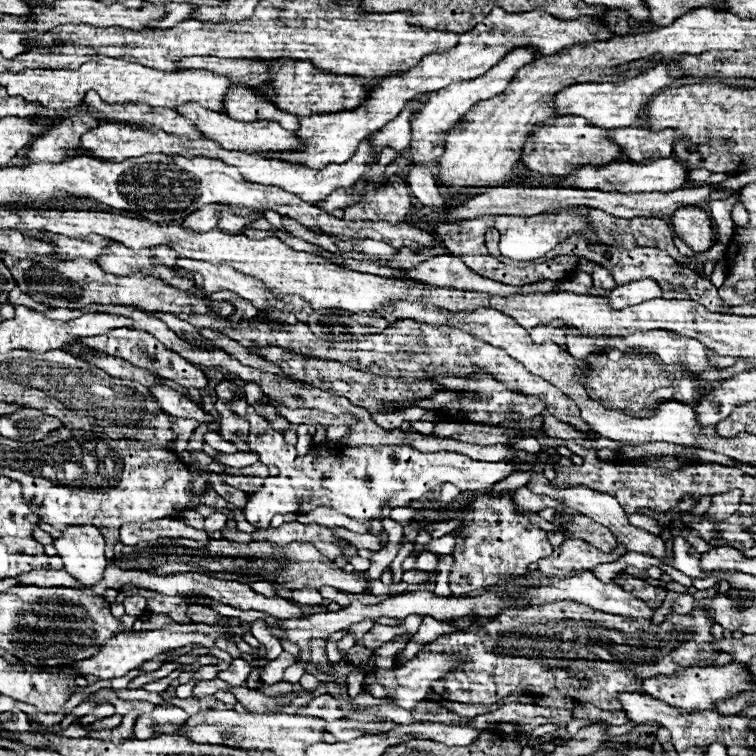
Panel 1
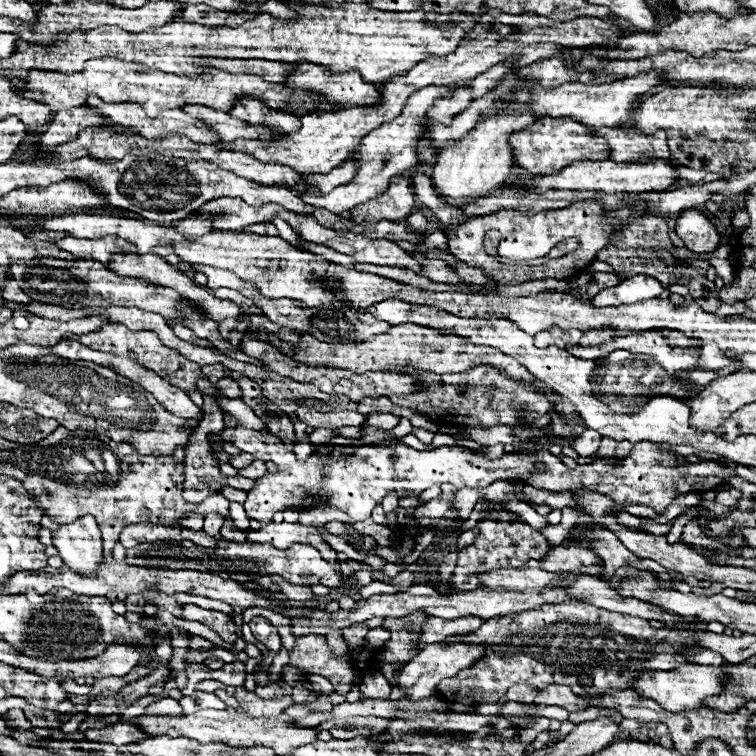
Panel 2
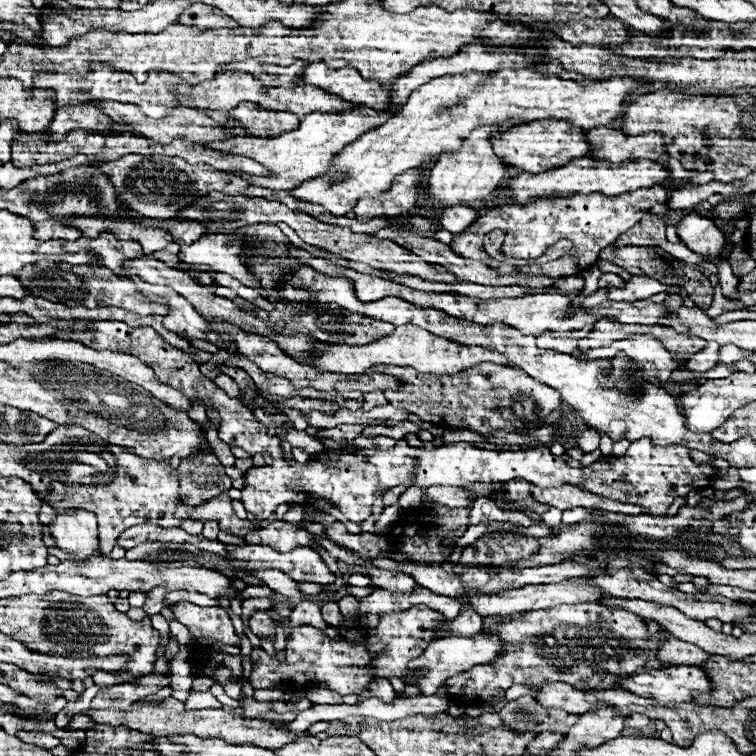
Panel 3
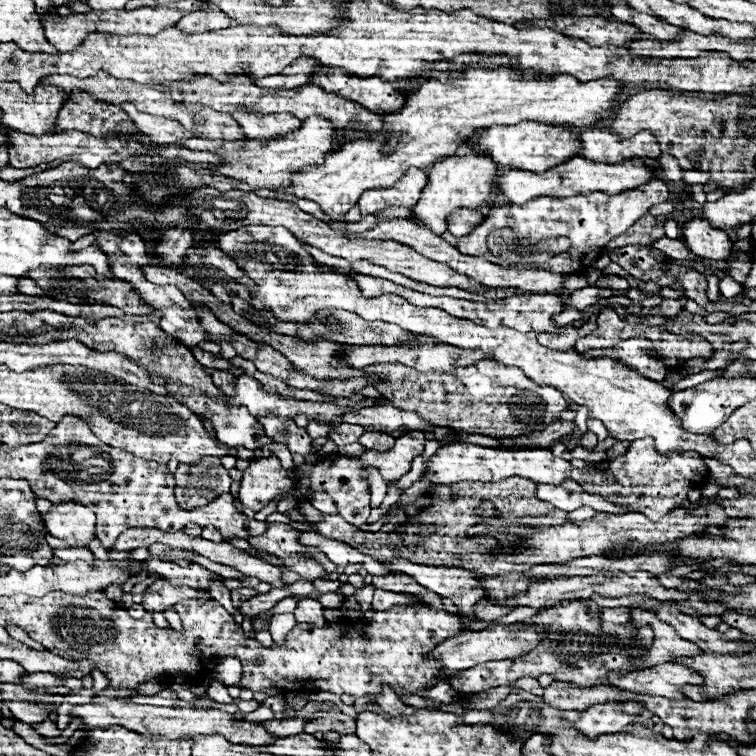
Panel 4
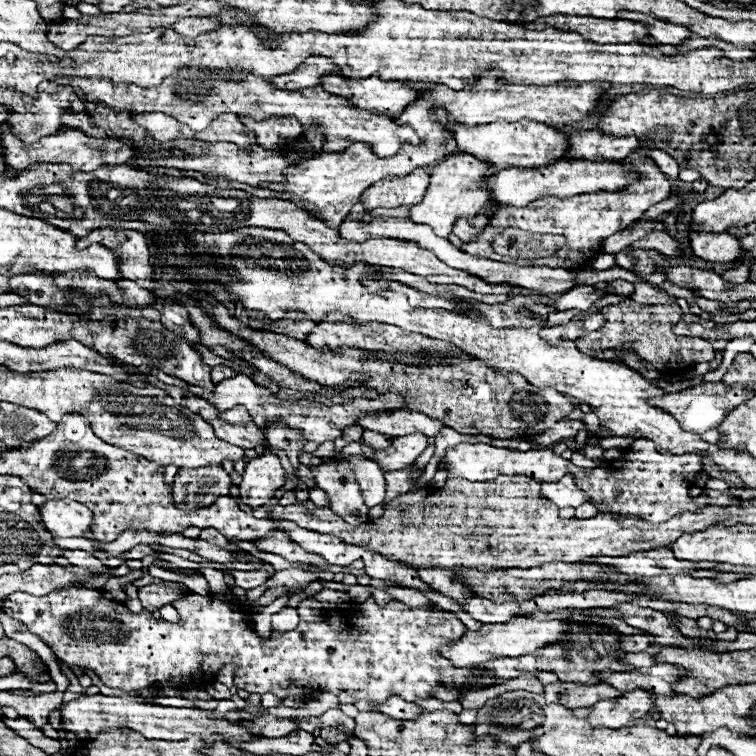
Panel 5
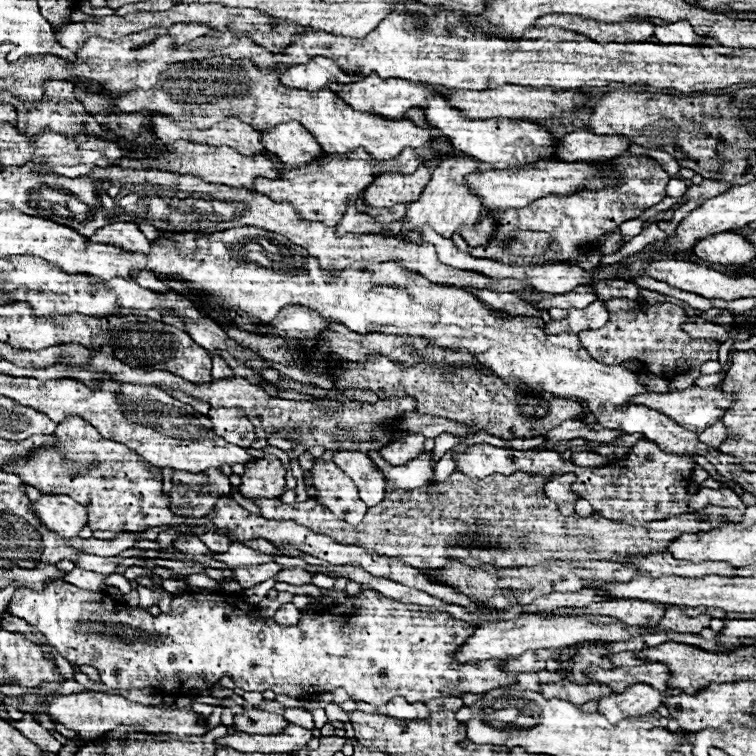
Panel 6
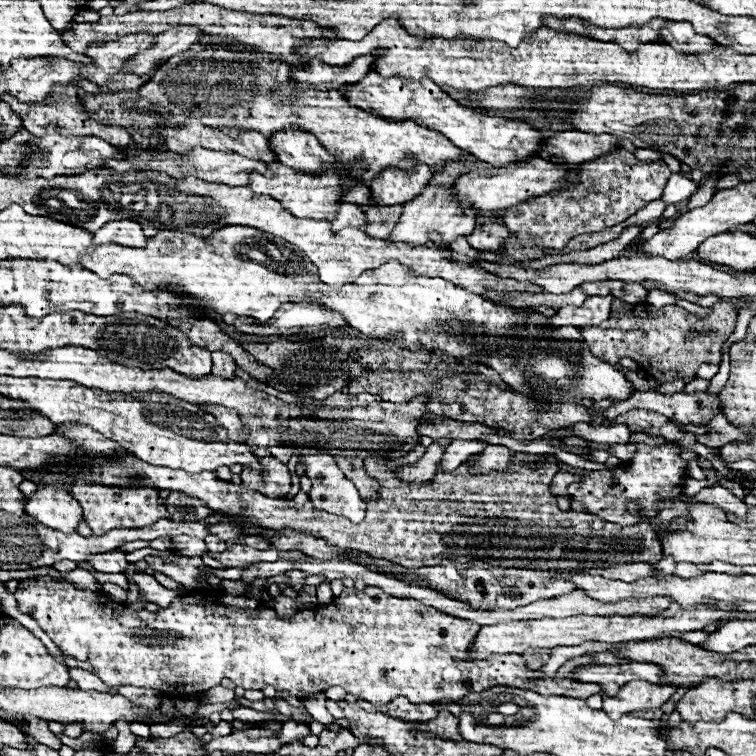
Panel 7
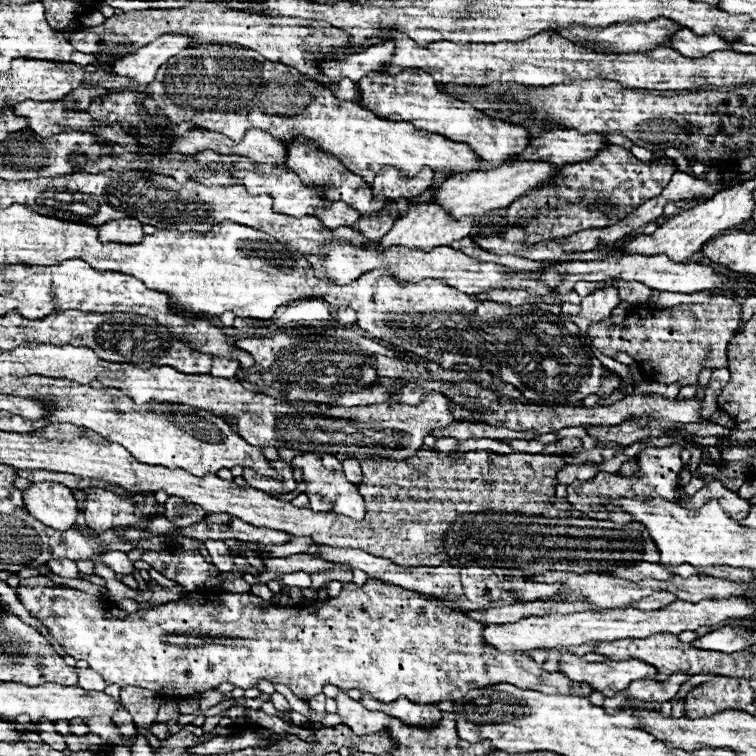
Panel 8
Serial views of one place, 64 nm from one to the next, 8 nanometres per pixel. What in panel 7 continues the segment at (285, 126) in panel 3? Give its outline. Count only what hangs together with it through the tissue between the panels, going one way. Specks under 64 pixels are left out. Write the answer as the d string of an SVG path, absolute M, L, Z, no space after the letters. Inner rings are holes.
M288 126L280 132L274 132L270 138L270 146L278 156L278 162L282 162L288 168L304 170L304 172L324 172L334 162L328 152L320 146L320 142L300 130L298 126Z

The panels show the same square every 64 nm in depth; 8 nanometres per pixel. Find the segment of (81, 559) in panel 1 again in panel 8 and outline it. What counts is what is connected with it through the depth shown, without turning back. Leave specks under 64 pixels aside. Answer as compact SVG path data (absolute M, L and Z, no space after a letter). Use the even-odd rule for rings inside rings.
M34 482L24 492L26 510L54 530L70 530L76 524L78 502L66 486L58 482Z

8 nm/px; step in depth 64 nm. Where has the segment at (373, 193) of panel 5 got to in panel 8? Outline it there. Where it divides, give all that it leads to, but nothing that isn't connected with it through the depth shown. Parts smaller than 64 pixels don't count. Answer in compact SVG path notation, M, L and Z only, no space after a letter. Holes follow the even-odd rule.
M382 168L372 182L374 196L384 196L386 200L396 202L398 198L416 198L424 190L430 188L434 172L430 168L422 168L416 176L408 178L396 168Z

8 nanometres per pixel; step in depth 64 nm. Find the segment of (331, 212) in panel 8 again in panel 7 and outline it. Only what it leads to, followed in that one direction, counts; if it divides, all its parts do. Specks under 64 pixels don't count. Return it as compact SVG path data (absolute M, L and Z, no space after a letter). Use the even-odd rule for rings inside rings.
M340 204L338 208L338 214L336 214L336 220L332 220L332 230L334 232L340 232L344 228L358 228L362 230L364 226L368 224L368 218L366 214L356 206L356 204Z

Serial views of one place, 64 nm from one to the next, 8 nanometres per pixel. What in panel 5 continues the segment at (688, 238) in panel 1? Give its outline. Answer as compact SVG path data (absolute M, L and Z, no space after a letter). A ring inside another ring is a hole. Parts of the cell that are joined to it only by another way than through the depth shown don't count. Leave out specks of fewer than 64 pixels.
M690 232L692 252L708 262L734 262L742 254L738 246L738 238L728 232Z

